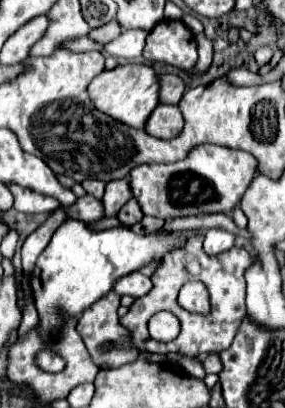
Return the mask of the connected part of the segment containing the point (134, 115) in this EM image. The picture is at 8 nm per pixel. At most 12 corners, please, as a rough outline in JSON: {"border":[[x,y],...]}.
{"border":[[119,64],[89,86],[95,108],[143,128],[159,104],[157,74]]}

